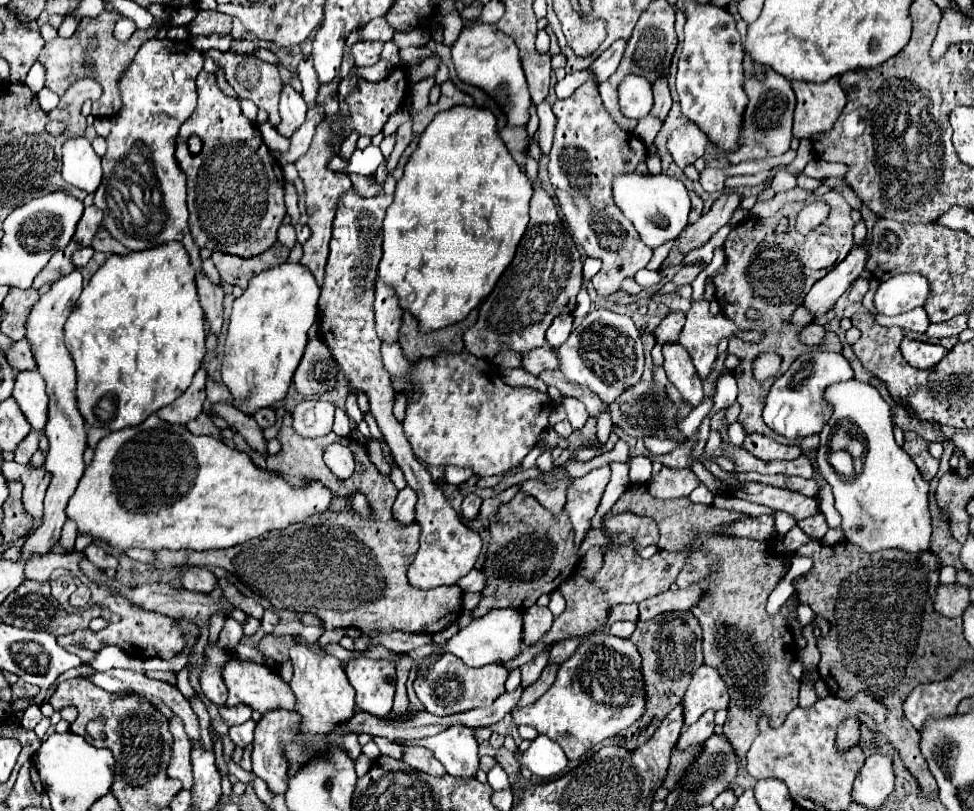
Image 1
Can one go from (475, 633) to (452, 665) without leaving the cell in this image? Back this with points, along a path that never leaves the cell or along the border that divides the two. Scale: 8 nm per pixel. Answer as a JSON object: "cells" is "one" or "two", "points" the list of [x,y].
{"cells":"two","points":[[442,652],[455,654],[471,667],[480,667],[486,664],[493,664],[494,662],[505,664]]}

